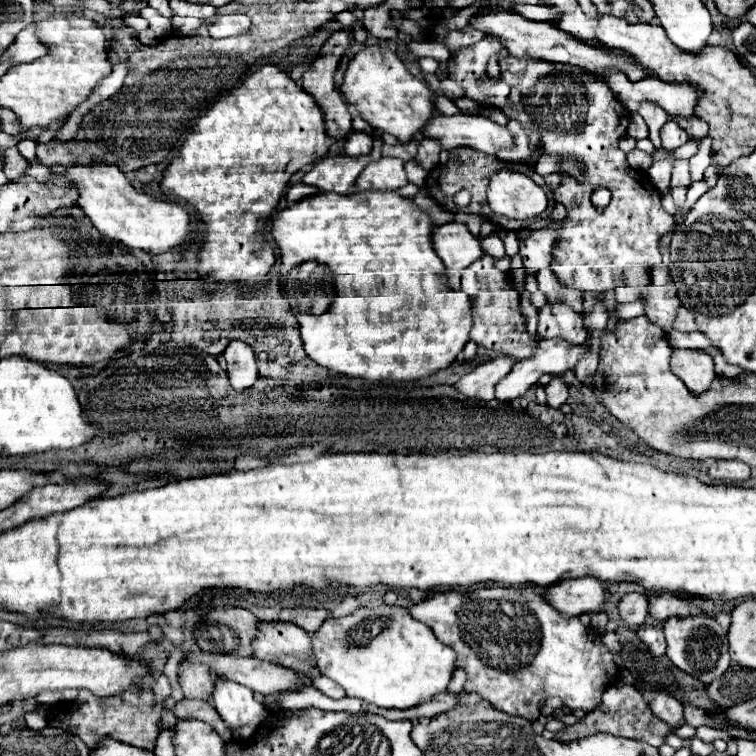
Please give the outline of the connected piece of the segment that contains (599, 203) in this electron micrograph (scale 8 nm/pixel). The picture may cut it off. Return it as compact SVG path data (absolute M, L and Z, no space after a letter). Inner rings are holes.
M597 188L591 196L593 205L597 208L605 208L611 200L611 192L607 188Z

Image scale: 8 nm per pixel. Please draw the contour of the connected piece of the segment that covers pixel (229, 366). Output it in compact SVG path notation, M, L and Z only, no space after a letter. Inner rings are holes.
M232 340L226 350L224 350L224 360L226 360L226 370L230 384L236 390L244 390L252 386L258 380L258 368L256 368L256 356L254 350L242 342L242 340Z

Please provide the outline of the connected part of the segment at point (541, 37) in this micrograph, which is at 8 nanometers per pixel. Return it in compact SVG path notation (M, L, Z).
M494 10L490 14L482 14L472 18L472 24L490 34L496 36L498 40L502 40L502 44L508 48L508 52L516 58L540 58L540 60L548 60L548 62L560 62L560 64L572 64L572 66L580 66L588 72L604 72L604 70L616 70L622 72L630 82L638 82L644 80L648 76L652 76L652 72L640 64L634 56L628 54L616 54L612 50L604 50L596 44L578 40L574 36L570 36L568 32L562 32L558 28L554 28L554 24L550 22L536 22L536 20L528 20L516 12L510 10Z

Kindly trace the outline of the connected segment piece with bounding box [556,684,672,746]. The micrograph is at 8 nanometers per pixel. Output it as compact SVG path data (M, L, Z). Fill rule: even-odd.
M614 684L604 692L602 704L598 708L594 708L582 720L578 720L574 726L570 726L566 732L558 732L556 736L558 736L560 742L572 742L576 738L592 736L592 734L598 734L598 732L624 736L624 738L632 738L632 740L642 740L642 742L646 742L650 746L660 746L660 744L664 744L664 736L670 734L672 728L652 714L652 710L644 702L642 694L634 686Z

